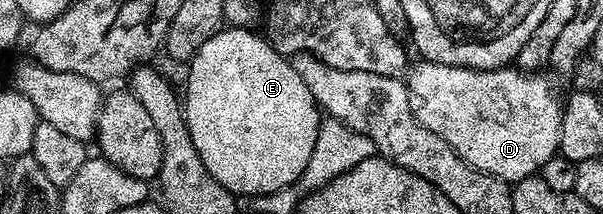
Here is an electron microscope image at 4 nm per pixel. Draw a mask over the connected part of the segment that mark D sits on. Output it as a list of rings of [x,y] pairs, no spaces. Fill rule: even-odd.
[[[424,59],[418,62],[407,73],[409,96],[415,102],[415,119],[419,119],[427,131],[435,131],[435,135],[439,135],[439,139],[450,145],[455,155],[462,157],[468,165],[506,183],[516,183],[540,174],[543,163],[558,156],[563,101],[560,96],[557,98],[552,83],[541,77],[545,75],[526,73],[516,67],[468,69]]]

